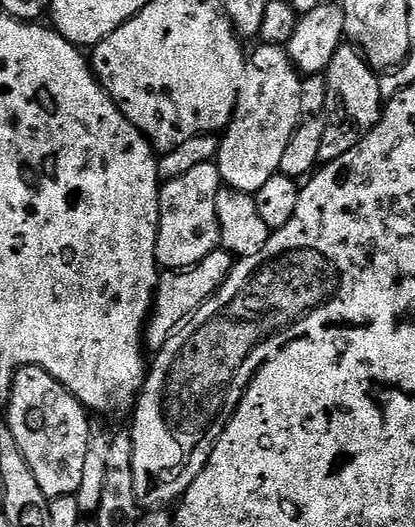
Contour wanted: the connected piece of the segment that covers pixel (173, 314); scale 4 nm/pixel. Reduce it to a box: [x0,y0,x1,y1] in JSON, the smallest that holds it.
[144,248,235,352]

